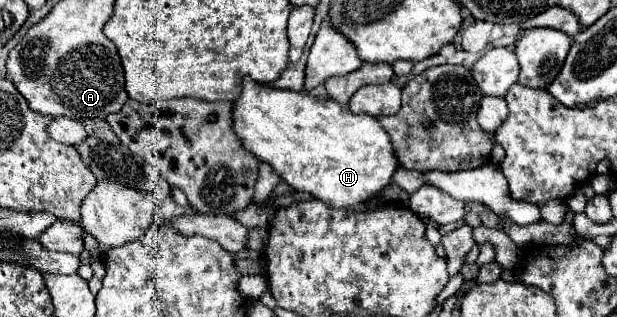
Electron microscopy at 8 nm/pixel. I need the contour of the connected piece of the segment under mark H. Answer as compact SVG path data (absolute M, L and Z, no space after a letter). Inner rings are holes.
M244 77L242 91L232 105L232 129L242 141L242 147L250 151L258 161L268 163L294 191L310 193L312 197L324 201L328 207L342 209L366 201L382 187L386 187L398 169L398 159L388 141L388 133L380 127L380 123L370 115L356 115L346 105L340 105L332 99L314 97L306 91L276 89Z

